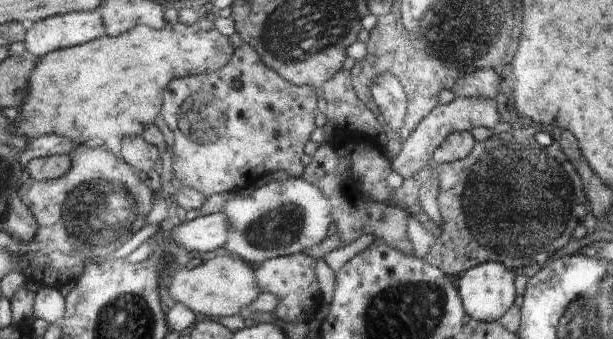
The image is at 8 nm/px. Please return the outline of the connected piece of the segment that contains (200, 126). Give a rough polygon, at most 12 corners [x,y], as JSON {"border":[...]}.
{"border":[[252,45],[172,79],[172,170],[203,193],[303,176],[316,92]]}

